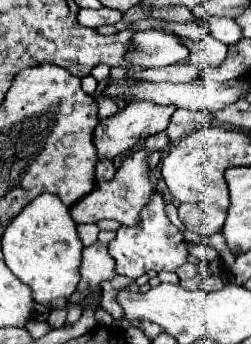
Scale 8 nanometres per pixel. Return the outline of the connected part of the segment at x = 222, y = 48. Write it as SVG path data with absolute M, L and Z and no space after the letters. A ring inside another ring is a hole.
M207 36L199 42L183 40L190 50L190 55L180 64L190 65L213 65L220 66L227 57L227 44L215 40L213 36Z

